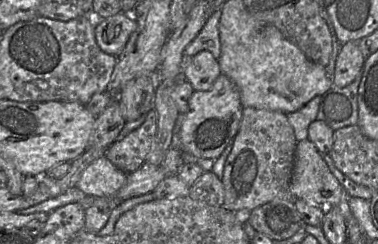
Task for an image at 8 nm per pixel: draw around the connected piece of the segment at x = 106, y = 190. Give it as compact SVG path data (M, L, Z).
M102 156L83 171L76 187L88 196L110 198L117 194L126 180L127 174Z

